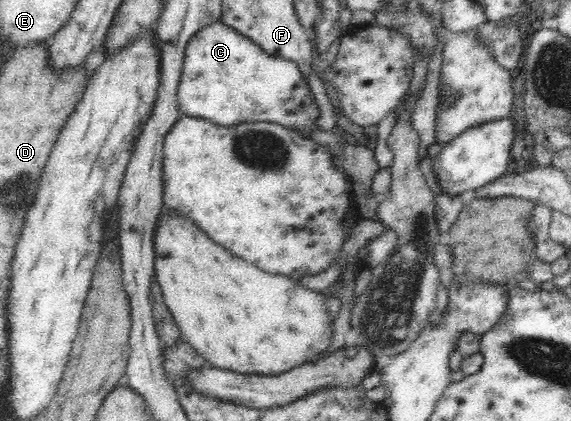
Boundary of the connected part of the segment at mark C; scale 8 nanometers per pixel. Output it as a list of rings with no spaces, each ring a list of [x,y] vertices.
[[[221,21],[206,25],[190,37],[176,95],[182,115],[208,119],[216,125],[270,122],[294,130],[317,131],[314,123],[320,111],[298,66],[290,60],[268,56],[254,42]]]

